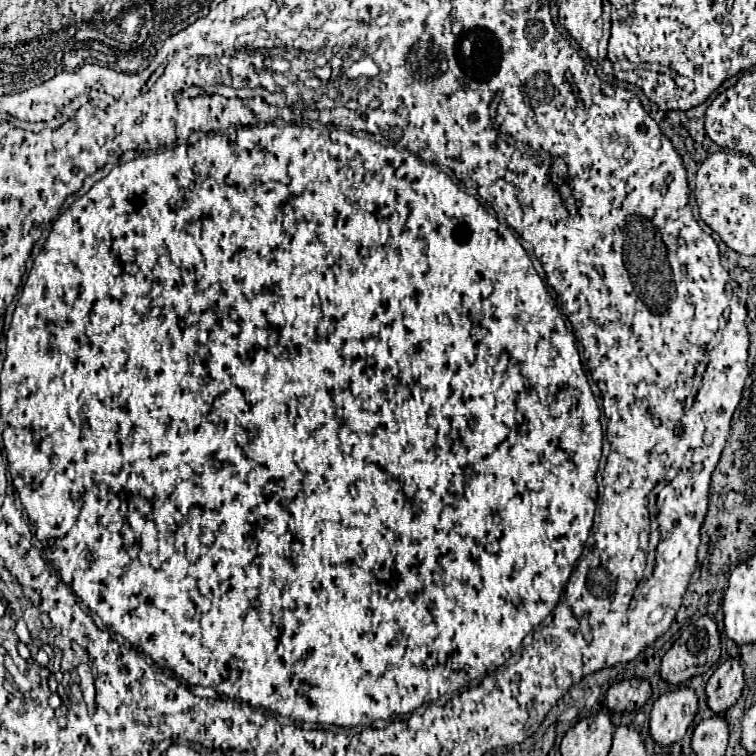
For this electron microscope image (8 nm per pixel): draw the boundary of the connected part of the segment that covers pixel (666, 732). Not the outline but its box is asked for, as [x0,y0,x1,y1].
[649,688,697,746]

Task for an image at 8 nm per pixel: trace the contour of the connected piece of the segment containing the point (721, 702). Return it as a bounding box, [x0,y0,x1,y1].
[705,658,745,714]

